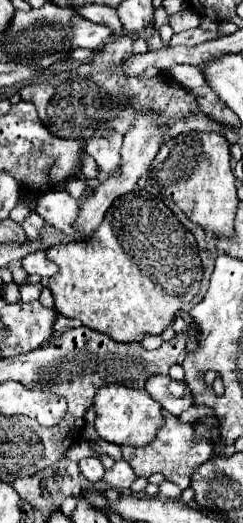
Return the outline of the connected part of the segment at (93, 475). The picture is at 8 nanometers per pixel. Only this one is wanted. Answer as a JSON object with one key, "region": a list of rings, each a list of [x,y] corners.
{"region":[[[83,458],[83,460],[79,460],[79,468],[81,468],[83,476],[91,482],[101,480],[103,474],[105,474],[105,468],[103,468],[99,458]]]}

